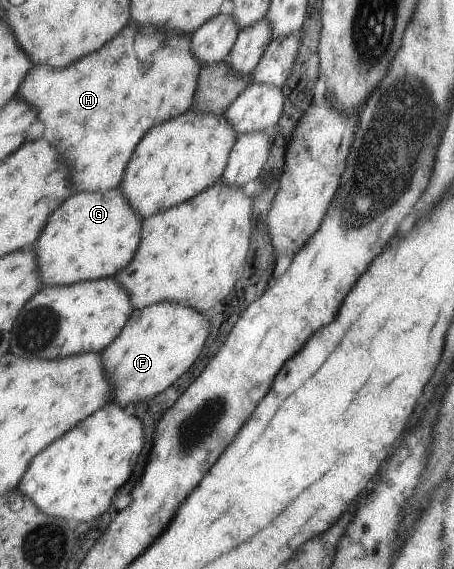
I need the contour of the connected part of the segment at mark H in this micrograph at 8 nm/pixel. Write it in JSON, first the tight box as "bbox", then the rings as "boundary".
{"bbox":[18,24,200,192],"boundary":[[[128,24],[128,26],[124,26],[124,28],[126,28],[126,36],[120,36],[120,34],[116,34],[116,36],[112,38],[112,40],[108,40],[108,42],[106,42],[104,46],[100,46],[100,50],[96,50],[96,52],[92,52],[92,54],[84,56],[82,60],[76,60],[76,62],[72,62],[70,66],[66,66],[66,68],[62,68],[62,70],[56,70],[56,68],[48,68],[48,66],[42,66],[42,64],[38,64],[38,66],[32,66],[32,68],[30,68],[30,72],[27,72],[26,76],[24,76],[24,80],[22,80],[22,84],[20,84],[20,88],[18,88],[18,96],[20,96],[20,98],[22,98],[24,102],[28,102],[28,104],[32,104],[32,106],[36,106],[36,108],[38,108],[38,116],[36,116],[36,124],[38,124],[38,126],[42,124],[42,126],[40,126],[40,130],[38,130],[38,138],[42,136],[44,140],[52,142],[52,144],[56,146],[56,150],[60,152],[60,156],[62,156],[62,158],[64,158],[64,160],[68,162],[68,170],[72,170],[72,186],[74,186],[74,190],[84,190],[88,192],[94,192],[94,191],[105,191],[111,189],[112,187],[118,187],[118,184],[121,183],[121,178],[124,169],[126,168],[126,165],[130,160],[132,151],[134,150],[136,143],[142,138],[142,136],[144,136],[144,132],[146,132],[146,130],[148,130],[148,128],[150,128],[152,125],[164,122],[166,119],[175,117],[176,115],[179,115],[181,112],[184,112],[186,109],[190,108],[193,101],[193,96],[196,90],[196,81],[199,75],[200,66],[199,66],[199,60],[191,53],[191,44],[189,42],[190,36],[181,35],[180,33],[174,31],[174,32],[168,32],[168,34],[174,33],[174,36],[170,36],[170,38],[168,38],[168,36],[164,36],[166,32],[160,32],[160,29],[158,29],[158,32],[152,32],[152,34],[160,34],[160,38],[158,38],[158,46],[156,46],[156,44],[150,44],[150,46],[154,46],[156,50],[154,50],[154,52],[150,52],[148,56],[144,56],[146,60],[140,60],[140,58],[138,58],[138,54],[136,54],[136,44],[134,44],[136,40],[140,42],[140,38],[142,38],[142,36],[138,36],[138,28],[140,28],[140,26],[134,26],[134,24],[130,26],[130,24]]]}

